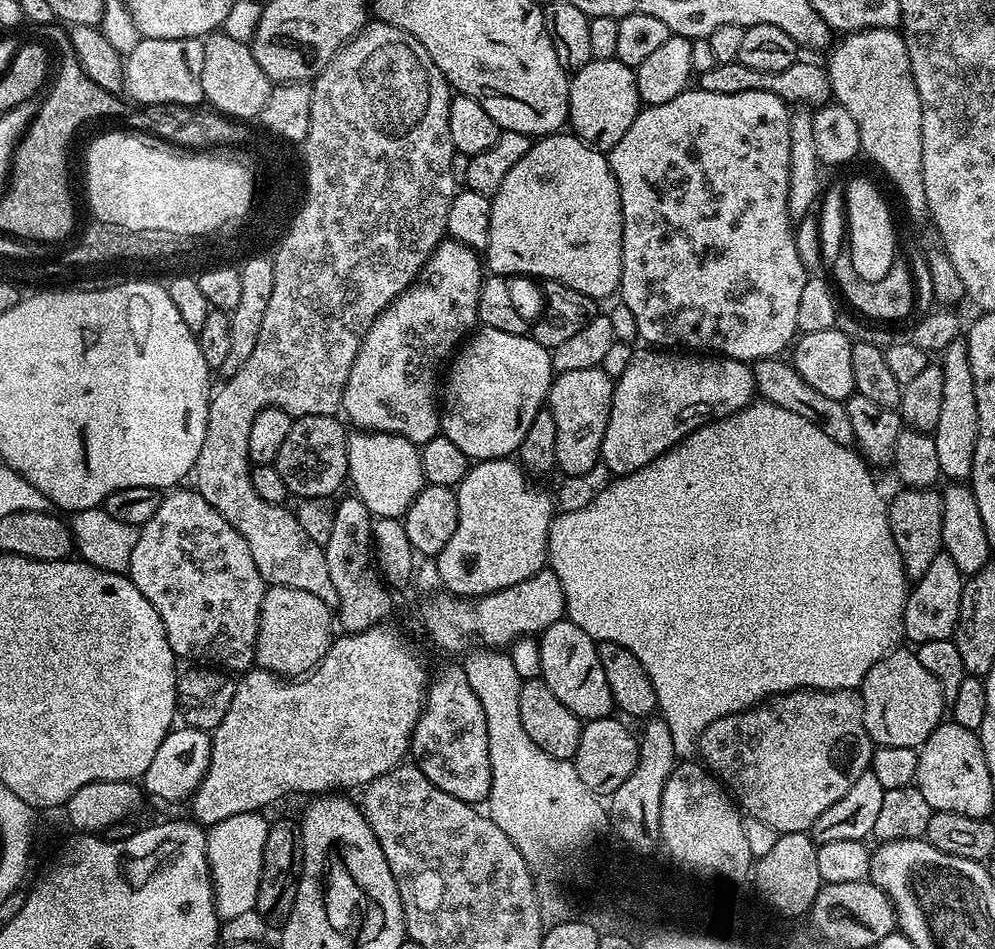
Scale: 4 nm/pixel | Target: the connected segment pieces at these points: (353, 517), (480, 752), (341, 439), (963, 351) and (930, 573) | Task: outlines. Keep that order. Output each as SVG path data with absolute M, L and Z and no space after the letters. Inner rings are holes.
M348 494L336 505L334 514L334 526L330 530L330 538L322 545L326 554L326 566L330 569L330 582L334 582L336 591L336 604L338 605L338 624L345 633L365 632L372 627L389 619L388 611L392 608L393 593L386 587L379 571L374 567L374 553L372 550L372 525L374 517L366 510L366 506L355 494Z
M463 667L448 668L440 677L433 679L428 686L428 695L424 697L424 710L412 731L410 756L416 767L426 774L426 778L438 790L446 790L454 798L473 806L485 803L492 785L490 770L490 746L486 734L486 714L482 714L482 702L478 702L478 694L470 690L470 682L466 678Z
M310 414L293 419L290 435L282 441L278 449L275 467L282 474L289 493L293 497L306 498L335 497L340 487L348 480L348 437L345 425L339 424L336 416Z
M957 338L942 351L938 360L942 370L942 410L934 431L934 446L938 449L940 475L948 482L964 482L971 477L974 450L978 442L978 398L974 398L974 374L970 374L968 345Z
M941 550L934 562L930 562L926 574L922 574L922 578L911 585L904 611L904 635L909 641L913 640L913 645L919 646L935 640L951 640L955 637L956 627L960 625L965 579L958 566L954 566L954 558L950 558Z

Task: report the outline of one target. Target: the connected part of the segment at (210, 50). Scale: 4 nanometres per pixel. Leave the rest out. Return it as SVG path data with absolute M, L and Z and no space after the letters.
M217 30L204 40L204 61L202 62L202 90L204 100L217 112L237 121L248 122L259 117L266 98L270 98L274 84L268 75L254 62L251 47L242 41L235 41L222 30Z

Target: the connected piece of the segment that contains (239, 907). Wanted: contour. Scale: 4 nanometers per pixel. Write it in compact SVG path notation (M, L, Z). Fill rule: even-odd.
M260 812L234 814L207 829L206 854L212 871L212 893L216 899L216 915L221 921L240 920L256 907L258 882L262 876L262 854L266 846L269 817Z

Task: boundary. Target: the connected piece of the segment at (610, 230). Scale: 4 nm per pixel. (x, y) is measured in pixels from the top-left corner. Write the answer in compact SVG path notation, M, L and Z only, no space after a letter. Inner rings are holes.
M553 134L551 136L539 137L514 162L514 167L506 173L506 178L502 178L502 186L491 196L492 213L490 214L490 238L486 249L486 268L489 273L513 278L512 276L540 276L541 281L557 280L560 284L570 286L570 290L578 290L578 294L586 294L596 301L603 301L603 296L608 296L617 291L620 286L620 275L622 274L622 202L620 201L620 191L618 182L612 173L612 167L608 165L607 155L601 149L592 147L586 141L581 140L575 134Z

